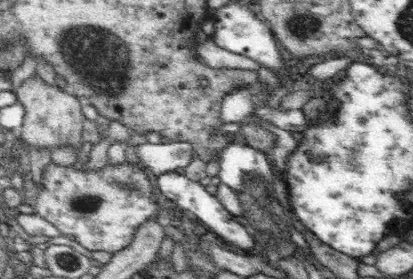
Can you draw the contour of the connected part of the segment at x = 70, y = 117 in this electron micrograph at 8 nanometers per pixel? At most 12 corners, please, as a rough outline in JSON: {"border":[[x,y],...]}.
{"border":[[34,76],[16,97],[24,144],[79,146],[84,114],[73,92]]}

